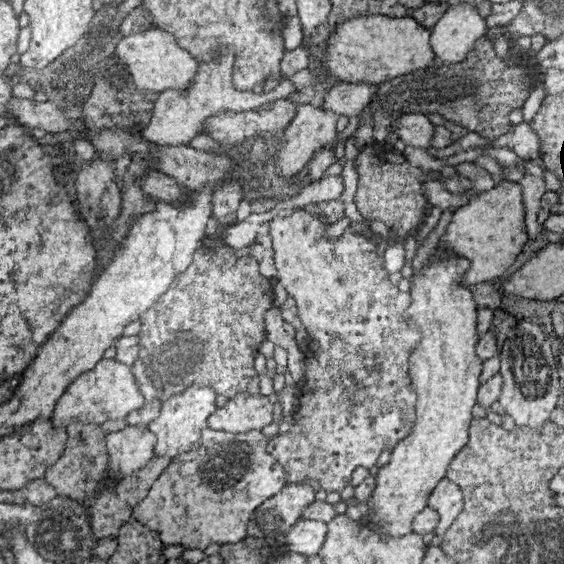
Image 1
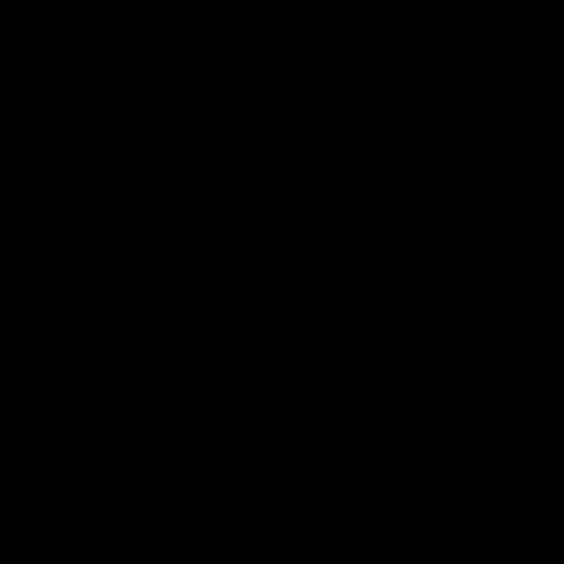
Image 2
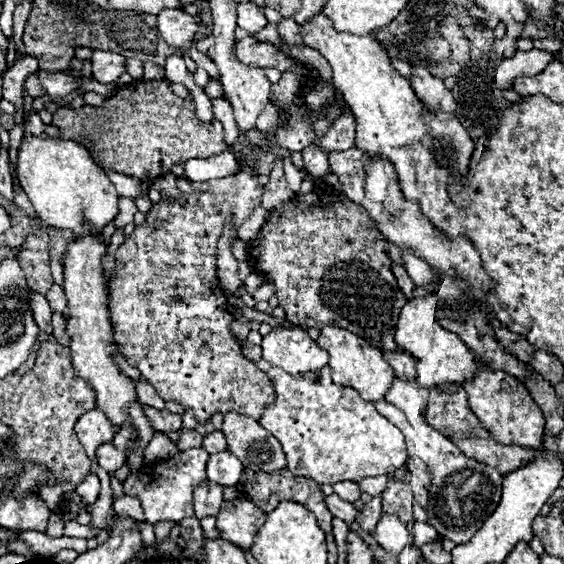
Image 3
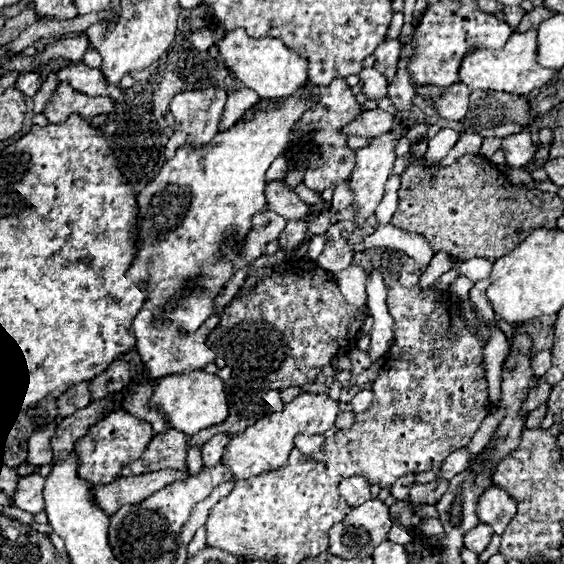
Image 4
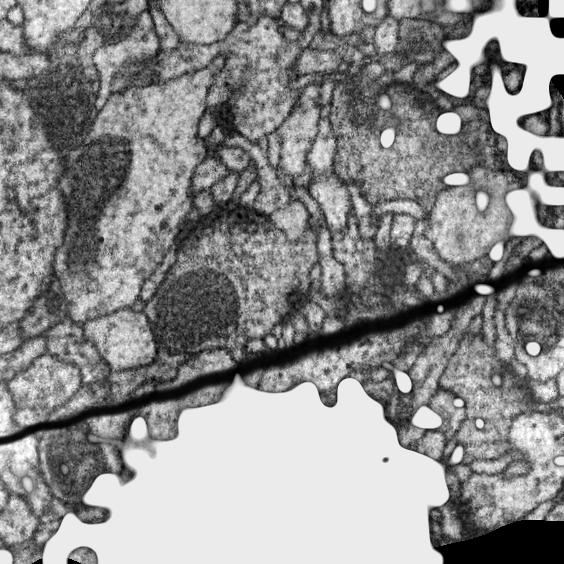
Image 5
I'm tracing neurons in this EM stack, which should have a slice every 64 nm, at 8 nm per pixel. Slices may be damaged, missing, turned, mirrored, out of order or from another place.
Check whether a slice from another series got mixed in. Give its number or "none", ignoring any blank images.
none

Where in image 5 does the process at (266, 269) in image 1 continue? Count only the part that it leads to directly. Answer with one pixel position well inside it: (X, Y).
(275, 195)

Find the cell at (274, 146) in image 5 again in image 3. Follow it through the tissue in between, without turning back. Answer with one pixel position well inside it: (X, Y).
(267, 120)

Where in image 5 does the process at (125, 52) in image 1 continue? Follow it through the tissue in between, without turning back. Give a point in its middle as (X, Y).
(199, 15)

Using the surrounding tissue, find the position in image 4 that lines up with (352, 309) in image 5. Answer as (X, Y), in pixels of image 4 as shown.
(402, 356)

